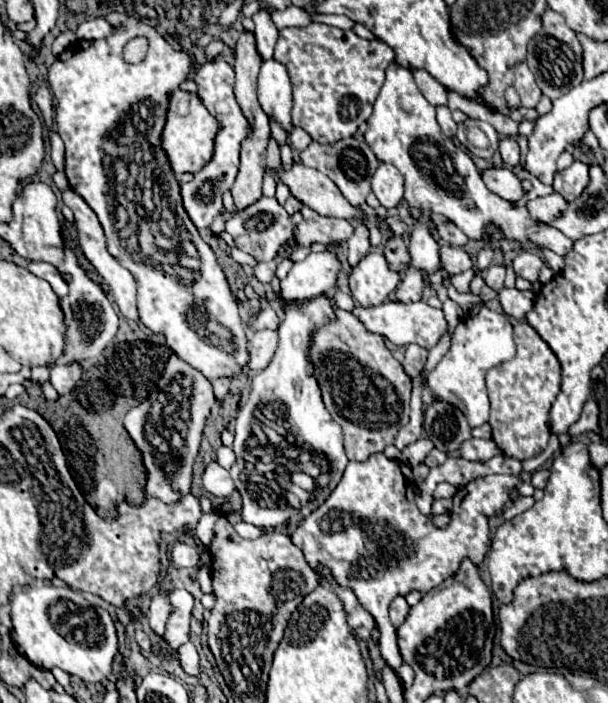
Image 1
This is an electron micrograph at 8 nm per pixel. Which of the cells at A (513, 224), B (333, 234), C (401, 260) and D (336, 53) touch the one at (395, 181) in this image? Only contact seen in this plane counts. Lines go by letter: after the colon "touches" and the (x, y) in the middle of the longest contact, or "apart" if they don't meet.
A: touches (400, 173)
B: apart
C: apart
D: apart

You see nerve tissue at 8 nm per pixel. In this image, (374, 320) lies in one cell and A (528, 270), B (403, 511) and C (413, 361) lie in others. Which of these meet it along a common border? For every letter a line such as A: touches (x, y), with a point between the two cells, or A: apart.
A: apart
B: apart
C: touches (416, 344)

